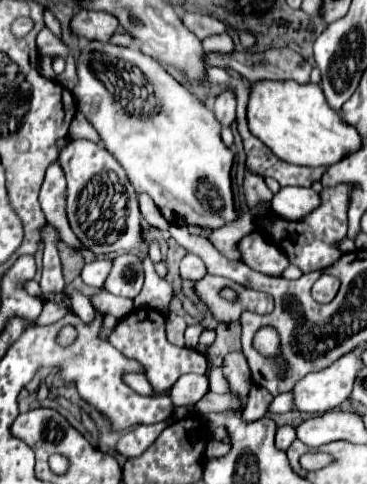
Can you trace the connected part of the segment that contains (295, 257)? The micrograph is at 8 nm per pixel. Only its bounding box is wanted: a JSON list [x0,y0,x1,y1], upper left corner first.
[257,186,351,272]

